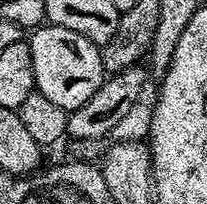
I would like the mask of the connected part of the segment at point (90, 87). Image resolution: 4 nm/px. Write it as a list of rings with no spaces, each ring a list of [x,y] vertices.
[[[47,22],[30,33],[29,43],[33,54],[35,87],[56,106],[68,110],[84,106],[103,84],[103,53],[100,45],[89,42],[89,38],[73,30],[65,30],[65,26]]]

